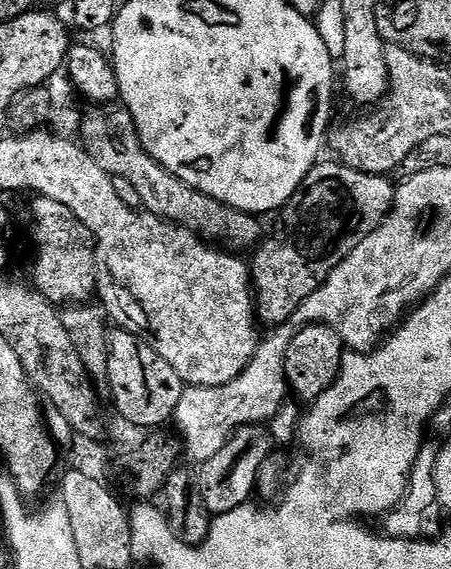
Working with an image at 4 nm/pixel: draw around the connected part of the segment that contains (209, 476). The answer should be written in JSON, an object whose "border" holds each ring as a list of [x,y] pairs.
{"border":[[[264,425],[242,426],[232,438],[211,458],[202,463],[198,478],[204,496],[204,506],[217,517],[232,509],[246,505],[253,490],[256,491],[261,469],[272,457],[273,440]]]}

